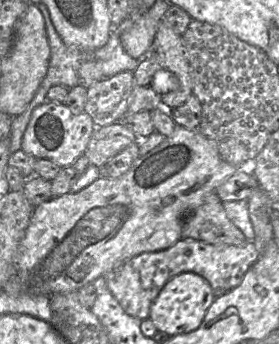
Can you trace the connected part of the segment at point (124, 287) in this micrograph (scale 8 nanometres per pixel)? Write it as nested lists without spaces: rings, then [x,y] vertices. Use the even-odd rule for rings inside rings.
[[[191,238],[181,239],[168,249],[135,256],[109,271],[104,277],[109,290],[123,310],[143,320],[149,317],[151,305],[162,288],[176,275],[193,272],[204,277],[216,298],[237,287],[260,254],[254,242],[248,240],[242,245],[227,245],[209,244]]]

